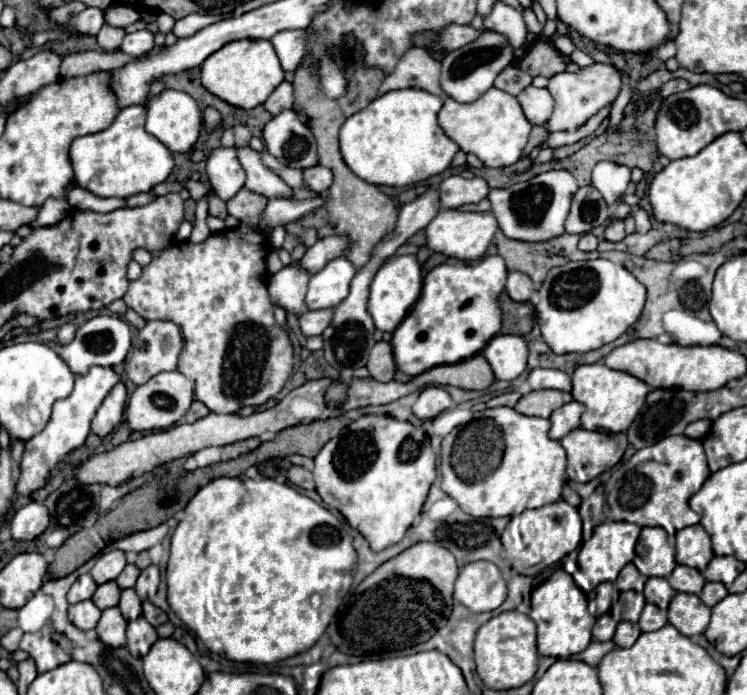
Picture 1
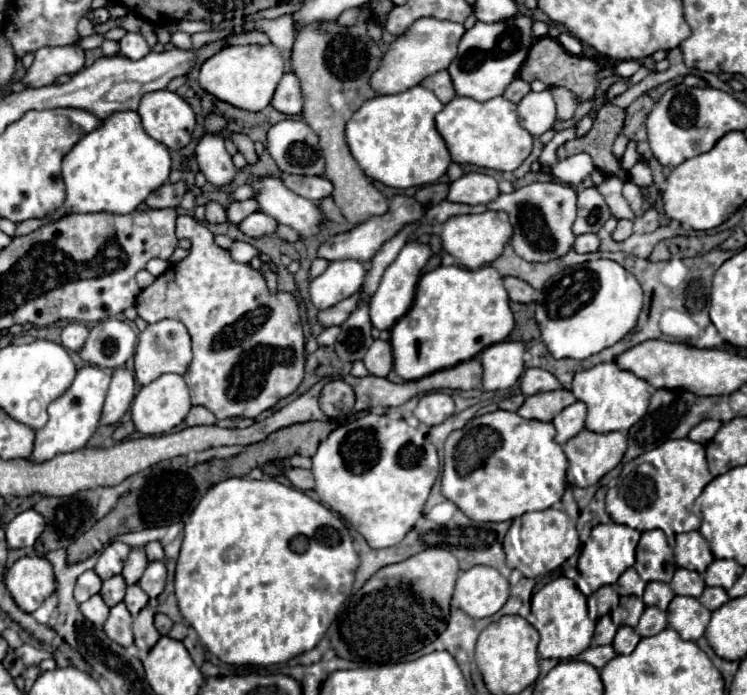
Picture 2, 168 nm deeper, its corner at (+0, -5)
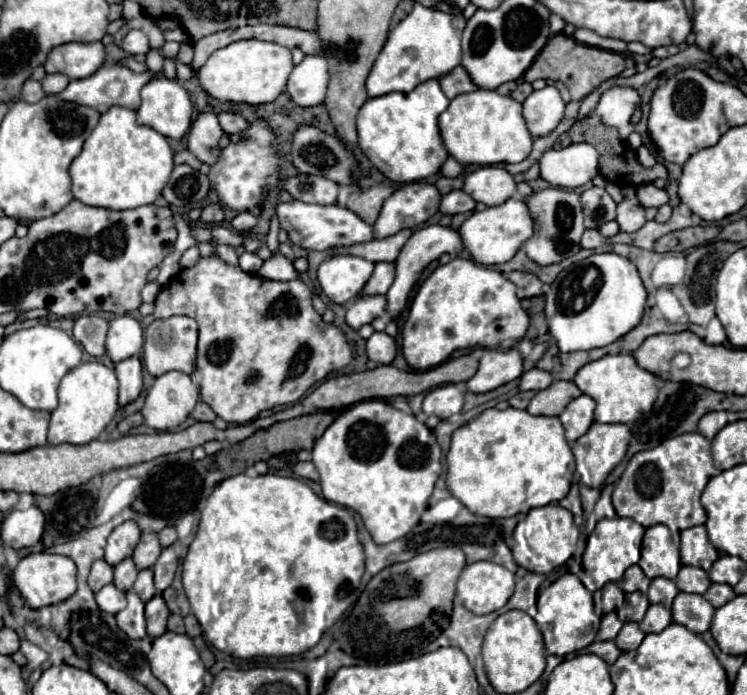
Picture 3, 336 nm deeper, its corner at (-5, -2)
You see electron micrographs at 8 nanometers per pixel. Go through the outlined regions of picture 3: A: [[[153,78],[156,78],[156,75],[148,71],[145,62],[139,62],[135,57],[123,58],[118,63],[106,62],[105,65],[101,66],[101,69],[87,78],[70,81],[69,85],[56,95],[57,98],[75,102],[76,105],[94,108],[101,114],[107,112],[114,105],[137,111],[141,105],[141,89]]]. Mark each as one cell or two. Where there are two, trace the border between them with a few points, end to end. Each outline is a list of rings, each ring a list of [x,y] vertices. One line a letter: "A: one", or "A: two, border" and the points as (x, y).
A: two, border (118, 63), (128, 67), (133, 72), (148, 71)

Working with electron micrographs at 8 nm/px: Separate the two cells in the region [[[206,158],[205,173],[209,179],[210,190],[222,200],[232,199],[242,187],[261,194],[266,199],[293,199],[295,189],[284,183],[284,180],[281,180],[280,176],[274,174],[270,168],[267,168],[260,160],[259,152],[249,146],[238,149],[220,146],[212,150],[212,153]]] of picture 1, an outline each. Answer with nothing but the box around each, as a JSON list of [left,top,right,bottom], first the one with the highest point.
[[206,146,246,201],[237,146,295,199]]

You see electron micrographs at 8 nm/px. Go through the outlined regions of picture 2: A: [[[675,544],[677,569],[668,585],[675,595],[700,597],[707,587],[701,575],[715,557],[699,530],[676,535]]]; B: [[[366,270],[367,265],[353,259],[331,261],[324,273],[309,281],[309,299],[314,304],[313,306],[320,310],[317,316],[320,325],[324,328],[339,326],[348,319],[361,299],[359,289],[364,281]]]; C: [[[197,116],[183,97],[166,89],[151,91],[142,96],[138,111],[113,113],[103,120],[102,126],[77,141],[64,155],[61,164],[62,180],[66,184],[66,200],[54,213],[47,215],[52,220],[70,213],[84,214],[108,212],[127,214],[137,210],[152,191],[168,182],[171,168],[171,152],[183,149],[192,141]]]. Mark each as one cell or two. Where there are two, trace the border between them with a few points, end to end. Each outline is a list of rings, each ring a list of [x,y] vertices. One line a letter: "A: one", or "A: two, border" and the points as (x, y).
A: two, border (677, 568), (683, 567), (695, 570), (700, 576)
B: two, border (359, 292), (339, 301), (320, 311)
C: two, border (137, 111), (143, 130), (170, 150)

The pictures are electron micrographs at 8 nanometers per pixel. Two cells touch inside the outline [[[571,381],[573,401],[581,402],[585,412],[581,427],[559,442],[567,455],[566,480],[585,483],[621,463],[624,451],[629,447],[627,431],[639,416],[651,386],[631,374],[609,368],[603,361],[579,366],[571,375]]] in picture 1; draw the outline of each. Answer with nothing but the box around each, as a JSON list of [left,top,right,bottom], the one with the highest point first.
[[571,361,651,433],[559,428,629,483]]

